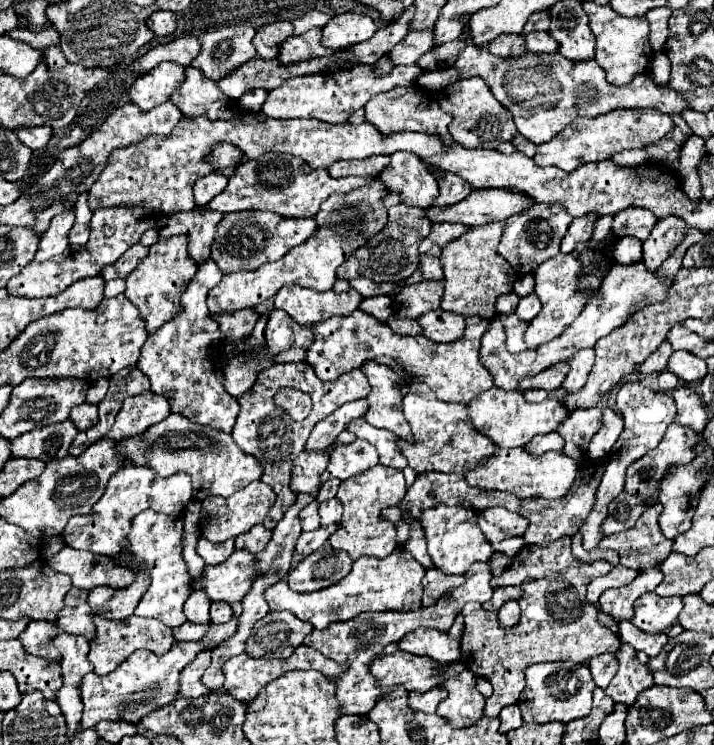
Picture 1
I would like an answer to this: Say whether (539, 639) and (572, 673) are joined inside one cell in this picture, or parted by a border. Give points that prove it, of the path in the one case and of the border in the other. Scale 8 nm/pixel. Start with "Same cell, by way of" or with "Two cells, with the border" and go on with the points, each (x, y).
Two cells, with the border (516, 705), (521, 697), (521, 692), (525, 689), (525, 672), (529, 666), (545, 662), (571, 661), (579, 664), (586, 663)

